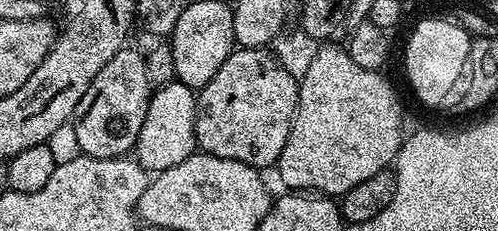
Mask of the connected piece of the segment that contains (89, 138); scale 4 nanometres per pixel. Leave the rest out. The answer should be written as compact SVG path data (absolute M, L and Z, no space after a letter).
M124 47L108 63L104 63L104 68L100 70L100 75L92 79L92 87L84 91L84 99L76 107L72 124L76 131L76 143L80 143L82 153L88 157L99 157L108 159L109 157L124 157L133 150L136 139L140 135L140 127L144 127L144 115L148 115L148 103L152 86L148 79L148 67L146 58L141 52Z

